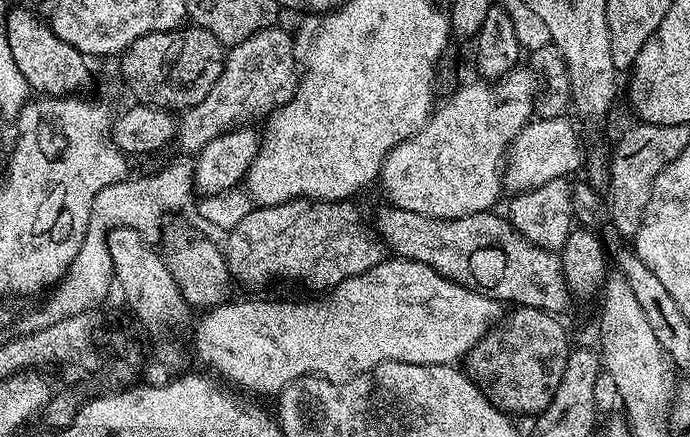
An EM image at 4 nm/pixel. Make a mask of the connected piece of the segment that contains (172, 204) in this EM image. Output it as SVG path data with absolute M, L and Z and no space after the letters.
M180 158L173 164L165 166L161 172L153 176L140 176L137 180L125 178L98 190L98 198L94 198L92 207L93 217L99 218L104 229L89 226L86 230L86 238L78 250L72 265L68 267L68 274L63 282L55 289L55 292L62 296L66 294L66 300L76 300L76 304L52 304L45 299L38 307L37 316L26 321L26 332L38 332L46 330L46 326L54 326L56 322L62 322L64 318L74 318L83 312L91 312L93 309L88 304L82 304L82 294L94 294L94 282L106 282L106 276L114 276L112 270L112 258L108 249L105 230L114 228L133 228L145 234L151 232L159 233L165 223L167 212L176 212L184 208L194 197L194 170L196 169L195 159Z

